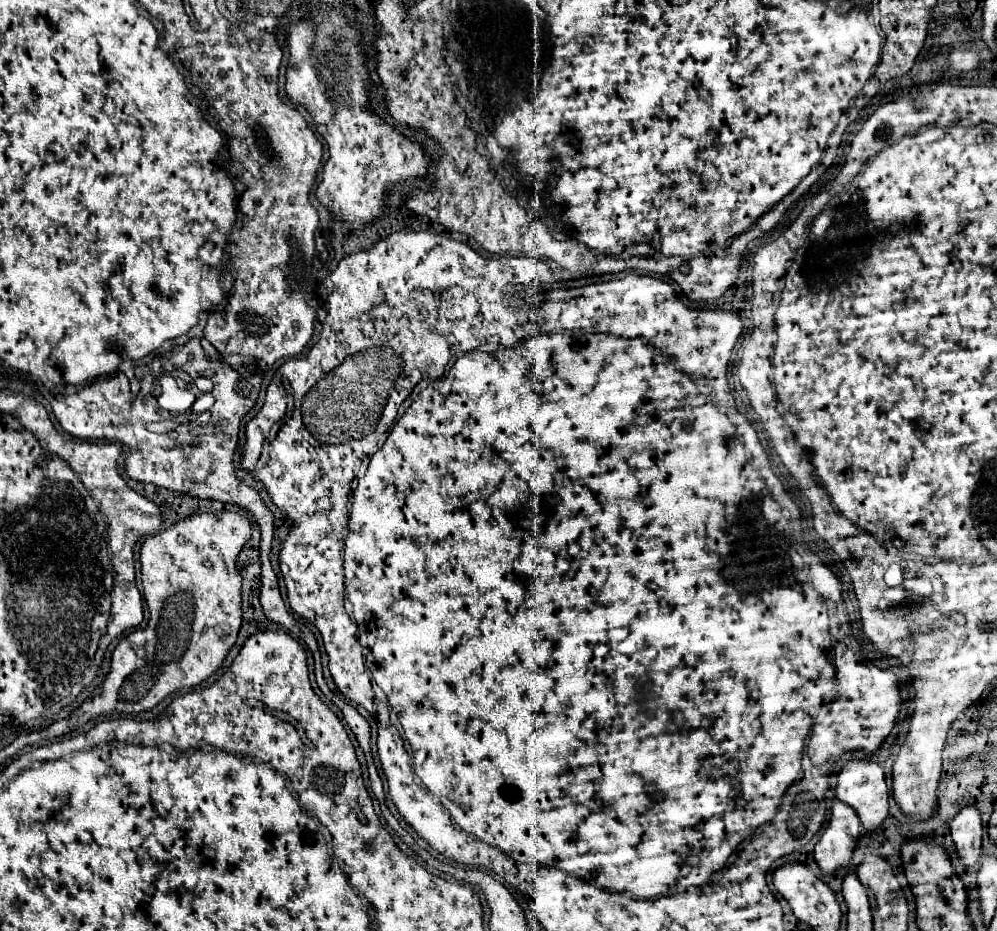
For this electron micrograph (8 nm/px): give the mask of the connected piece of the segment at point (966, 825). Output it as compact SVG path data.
M965 807L949 823L949 831L955 843L955 851L961 857L965 869L971 869L979 863L981 857L981 815L975 807Z

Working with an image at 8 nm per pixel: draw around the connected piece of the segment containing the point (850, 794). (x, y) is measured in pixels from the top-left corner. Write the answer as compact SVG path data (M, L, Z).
M851 761L843 767L843 771L837 775L837 789L835 789L835 797L849 805L861 825L867 829L867 831L877 831L883 821L887 819L889 815L889 789L887 789L887 783L885 783L885 775L883 775L883 767L879 763L873 763L873 761Z

